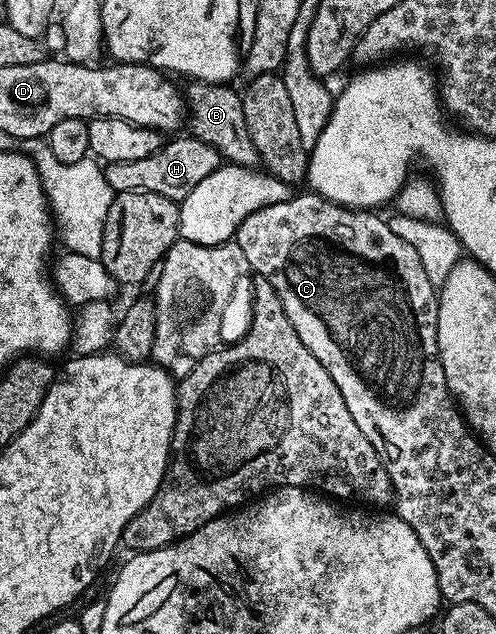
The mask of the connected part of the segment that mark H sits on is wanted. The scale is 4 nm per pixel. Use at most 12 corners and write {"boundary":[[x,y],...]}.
{"boundary":[[190,135],[149,159],[110,163],[116,193],[156,193],[180,203],[221,164]]}

